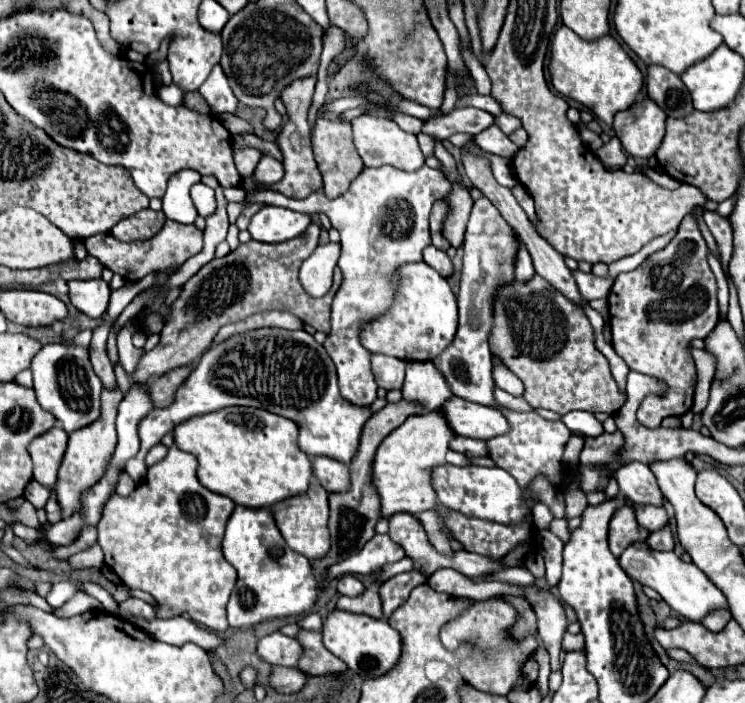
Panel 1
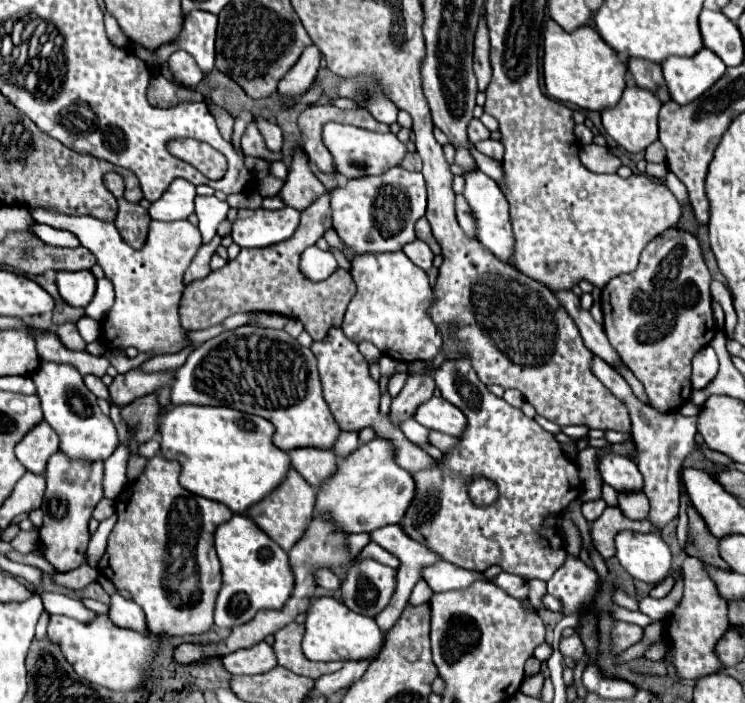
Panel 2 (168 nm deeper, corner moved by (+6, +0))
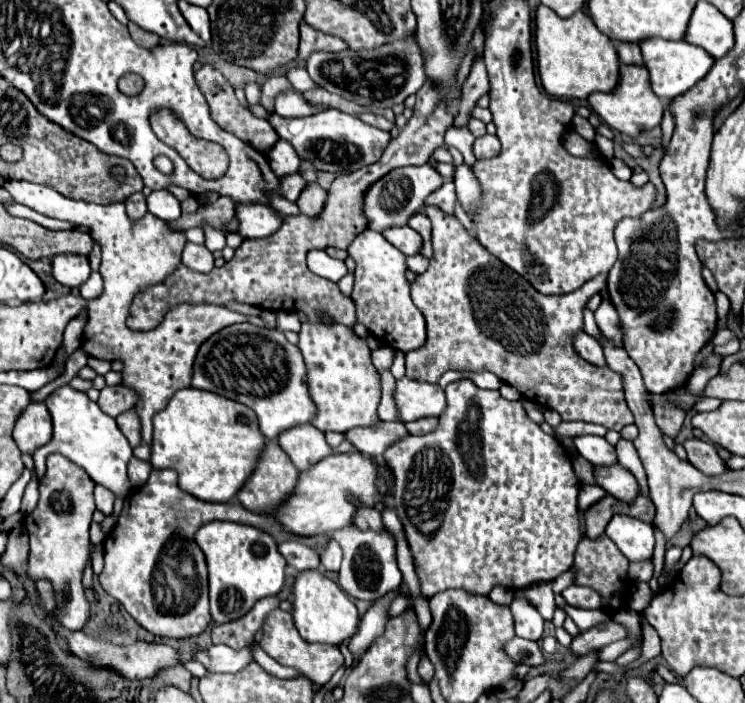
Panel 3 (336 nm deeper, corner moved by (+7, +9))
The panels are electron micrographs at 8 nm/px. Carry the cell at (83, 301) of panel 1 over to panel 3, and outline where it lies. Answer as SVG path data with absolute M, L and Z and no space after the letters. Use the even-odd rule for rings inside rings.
M72 253L56 255L52 257L52 275L58 283L66 287L80 287L90 275L88 257L72 255Z

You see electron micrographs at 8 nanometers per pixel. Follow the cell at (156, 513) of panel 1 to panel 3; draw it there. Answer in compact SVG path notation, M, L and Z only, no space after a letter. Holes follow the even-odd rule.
M152 469L148 481L144 487L134 489L126 499L124 499L124 509L118 515L118 523L110 531L104 543L104 569L98 575L100 585L108 595L112 595L130 615L132 619L142 625L148 633L158 635L158 637L168 637L168 639L188 639L188 637L198 637L202 631L206 631L210 623L210 611L208 611L208 569L206 569L206 559L200 547L194 541L194 533L210 521L236 521L242 525L254 525L256 529L264 529L276 537L276 541L288 541L296 539L302 543L308 543L310 547L316 549L316 545L322 545L324 535L320 537L294 537L284 533L282 527L278 527L270 517L266 519L264 515L246 511L238 503L206 503L200 501L188 493L184 493L178 487L178 475L172 469Z

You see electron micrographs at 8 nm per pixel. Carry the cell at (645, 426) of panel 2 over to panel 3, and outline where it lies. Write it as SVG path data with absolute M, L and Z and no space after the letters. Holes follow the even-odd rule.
M578 331L578 333L576 333L576 337L572 339L572 345L574 345L576 353L578 353L582 359L586 359L588 363L594 363L594 365L606 365L602 347L598 345L596 339L592 339L590 335L586 335L584 331Z

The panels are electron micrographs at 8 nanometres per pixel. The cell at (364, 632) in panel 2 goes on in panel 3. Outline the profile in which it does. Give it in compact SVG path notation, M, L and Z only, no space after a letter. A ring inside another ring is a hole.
M320 571L298 573L294 579L292 595L294 595L294 599L292 599L294 625L304 641L340 645L356 633L356 627L360 621L356 605L332 579L328 579Z

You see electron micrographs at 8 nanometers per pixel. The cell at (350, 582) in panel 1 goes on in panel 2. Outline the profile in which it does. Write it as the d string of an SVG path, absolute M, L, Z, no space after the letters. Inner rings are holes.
M319 568L317 570L317 584L325 590L339 590L341 578L337 578L329 568Z

